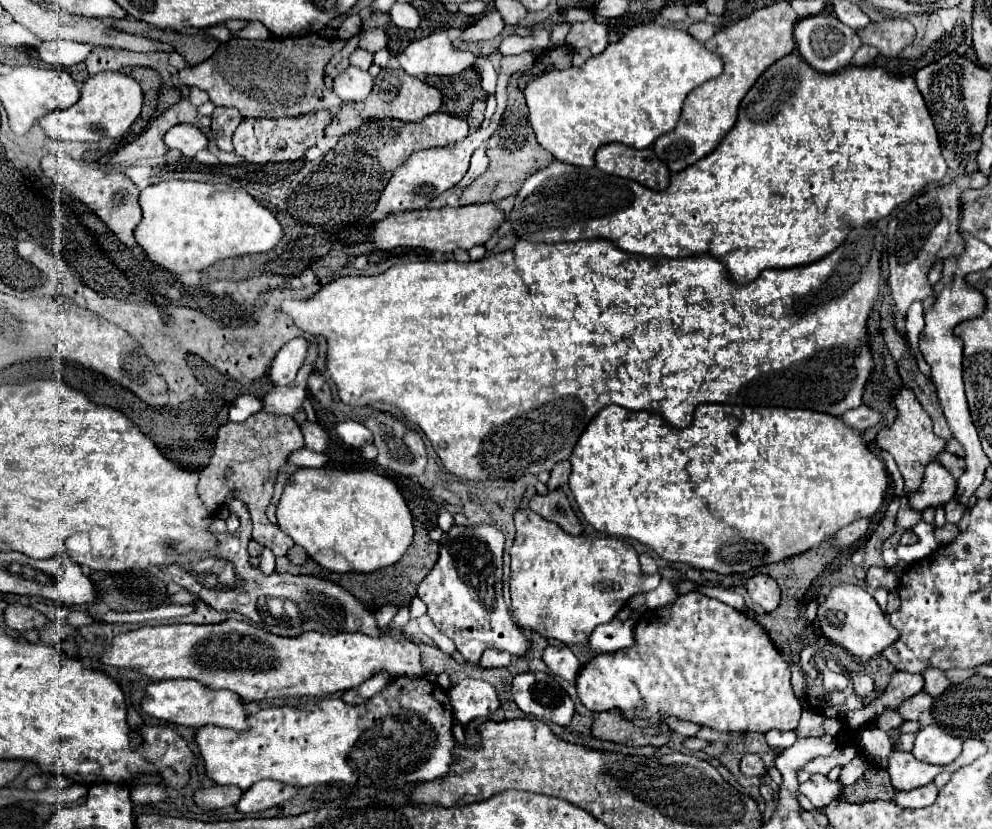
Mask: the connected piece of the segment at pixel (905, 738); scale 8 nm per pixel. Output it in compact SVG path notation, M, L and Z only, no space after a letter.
M899 734L899 738L893 738L893 750L897 752L911 752L915 734Z

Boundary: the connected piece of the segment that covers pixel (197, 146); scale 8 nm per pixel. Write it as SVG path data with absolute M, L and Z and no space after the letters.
M179 124L179 126L171 128L163 140L169 148L181 150L183 156L187 156L187 158L193 158L199 150L205 150L209 144L205 132L193 124Z

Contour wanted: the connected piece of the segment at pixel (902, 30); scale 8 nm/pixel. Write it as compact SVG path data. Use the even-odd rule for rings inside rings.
M893 18L885 22L869 22L859 30L863 44L877 46L883 56L897 56L915 38L915 28L905 18Z

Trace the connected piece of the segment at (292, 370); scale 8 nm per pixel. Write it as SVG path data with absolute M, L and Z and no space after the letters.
M293 338L279 350L277 358L271 364L273 384L287 386L295 380L295 374L307 356L307 346L309 346L309 342L305 338Z

